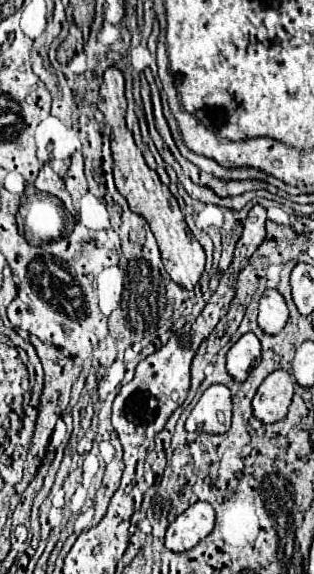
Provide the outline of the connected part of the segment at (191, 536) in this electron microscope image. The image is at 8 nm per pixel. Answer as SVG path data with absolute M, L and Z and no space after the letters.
M196 502L168 526L164 546L172 552L186 552L206 538L212 528L214 508L208 502Z

